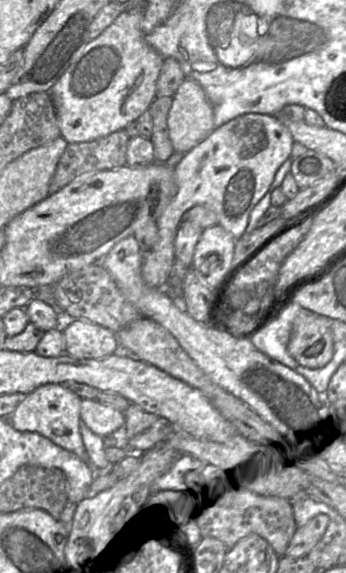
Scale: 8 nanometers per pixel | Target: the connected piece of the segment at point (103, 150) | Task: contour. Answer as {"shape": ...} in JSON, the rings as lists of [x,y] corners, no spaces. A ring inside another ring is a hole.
{"shape":[[[124,130],[90,142],[68,144],[49,186],[53,195],[82,175],[126,165],[129,137]]]}

